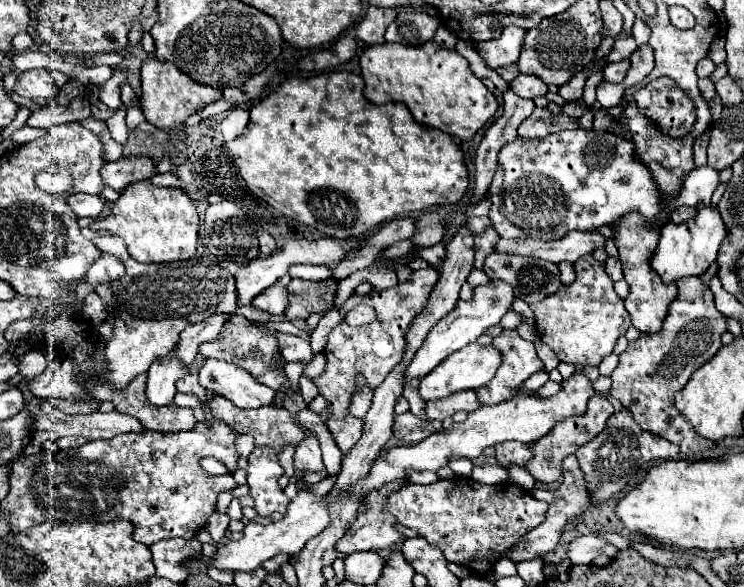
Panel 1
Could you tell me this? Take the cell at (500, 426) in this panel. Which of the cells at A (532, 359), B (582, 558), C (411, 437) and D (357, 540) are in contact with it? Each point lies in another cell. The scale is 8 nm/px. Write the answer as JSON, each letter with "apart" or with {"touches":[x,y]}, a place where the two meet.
{"A":{"touches":[498,402]},"B":"apart","C":{"touches":[417,442]},"D":{"touches":[384,484]}}

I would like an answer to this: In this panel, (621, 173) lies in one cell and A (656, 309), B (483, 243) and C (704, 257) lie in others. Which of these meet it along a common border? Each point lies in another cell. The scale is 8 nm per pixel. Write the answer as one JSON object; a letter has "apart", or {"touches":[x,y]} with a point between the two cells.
{"A":{"touches":[639,214]},"B":{"touches":[495,231]},"C":{"touches":[702,205]}}

